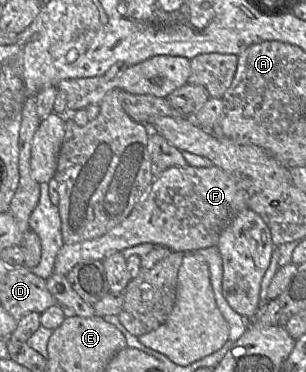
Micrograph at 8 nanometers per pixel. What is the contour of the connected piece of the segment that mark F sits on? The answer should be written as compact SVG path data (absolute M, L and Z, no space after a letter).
M173 166L155 177L148 194L119 224L101 236L65 244L59 250L54 274L66 276L78 263L101 260L141 243L163 245L172 252L191 252L216 246L222 230L242 211L248 209L253 180L247 175L229 175L221 168Z

